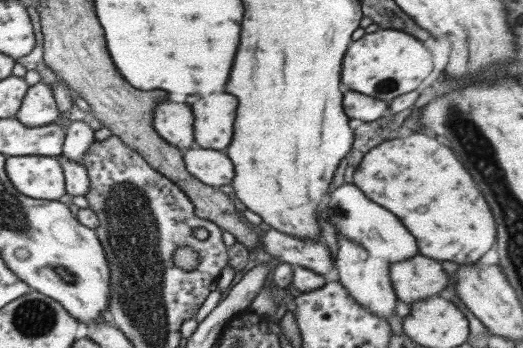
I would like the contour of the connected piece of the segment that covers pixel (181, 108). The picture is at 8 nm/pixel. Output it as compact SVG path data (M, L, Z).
M169 99L155 105L153 128L171 145L180 150L197 147L193 130L193 112L187 103L171 103Z

